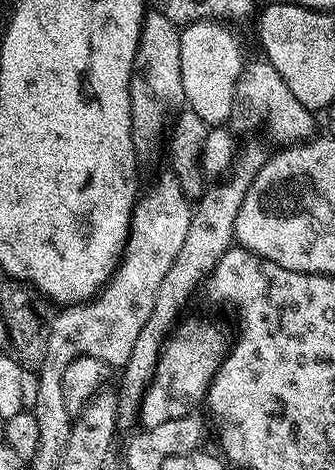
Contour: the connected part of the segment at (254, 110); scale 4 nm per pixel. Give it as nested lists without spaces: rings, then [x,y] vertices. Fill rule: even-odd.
[[[248,60],[243,66],[241,75],[237,79],[235,93],[235,109],[238,116],[243,116],[247,125],[267,125],[267,133],[276,141],[276,146],[286,147],[298,145],[316,136],[315,117],[312,110],[305,108],[293,95],[277,67],[271,65],[270,60]]]

